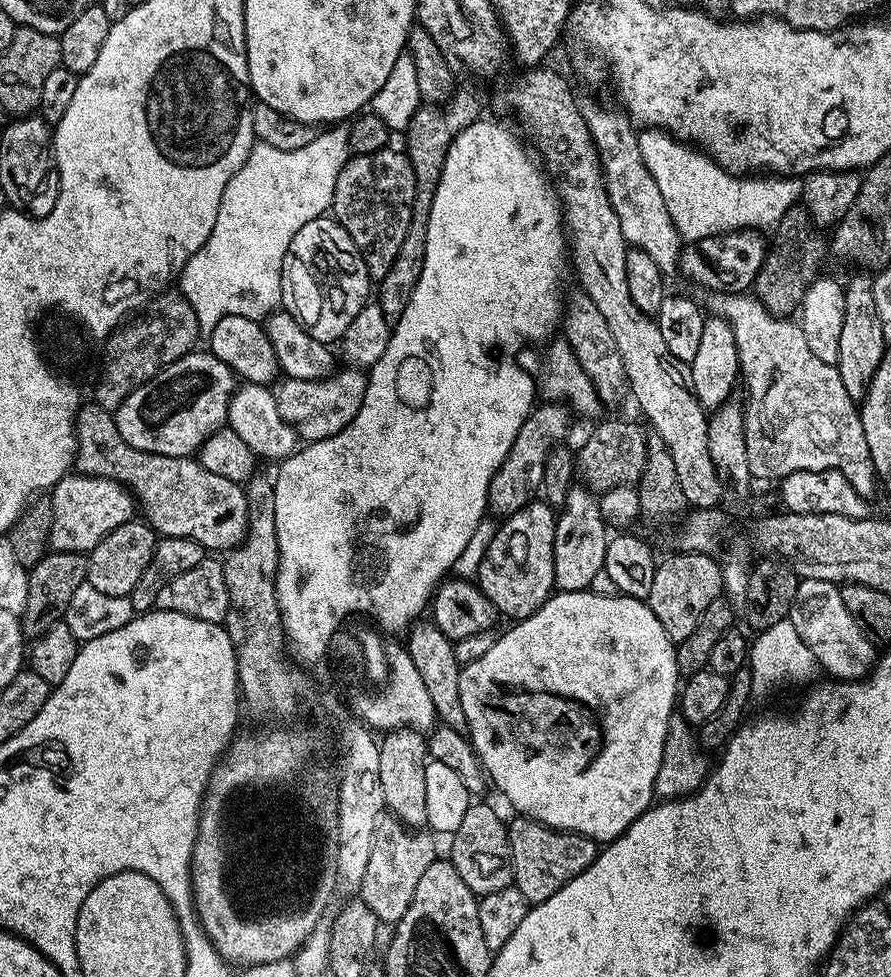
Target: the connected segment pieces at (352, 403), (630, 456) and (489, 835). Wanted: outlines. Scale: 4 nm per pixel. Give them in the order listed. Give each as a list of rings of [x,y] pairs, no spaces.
[[[344,366],[344,369],[332,372],[327,379],[316,381],[300,381],[285,379],[281,388],[275,389],[278,402],[278,414],[295,428],[301,441],[311,442],[330,438],[344,429],[355,418],[364,401],[367,375],[355,366]]]
[[[604,420],[575,453],[579,479],[589,492],[603,494],[623,484],[635,485],[646,466],[648,436],[632,420]]]
[[[469,803],[466,815],[462,817],[458,830],[451,833],[450,840],[454,870],[458,870],[462,882],[466,882],[477,897],[494,894],[494,890],[502,890],[513,883],[508,825],[503,819],[500,821],[499,814],[490,805]]]

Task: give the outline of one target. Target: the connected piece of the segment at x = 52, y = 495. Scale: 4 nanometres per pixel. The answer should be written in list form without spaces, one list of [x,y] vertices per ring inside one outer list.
[[[72,472],[64,476],[50,490],[48,497],[53,506],[48,543],[54,552],[90,553],[106,534],[131,522],[138,512],[136,499],[127,488],[112,479],[84,473]]]

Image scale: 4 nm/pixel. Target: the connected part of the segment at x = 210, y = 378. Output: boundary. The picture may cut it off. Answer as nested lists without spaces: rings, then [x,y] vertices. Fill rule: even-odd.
[[[193,350],[135,388],[114,415],[118,434],[138,450],[167,456],[192,456],[202,442],[228,423],[228,407],[238,377],[211,350]]]

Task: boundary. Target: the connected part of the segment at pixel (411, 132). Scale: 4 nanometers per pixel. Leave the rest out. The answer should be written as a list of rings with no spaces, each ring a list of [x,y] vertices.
[[[456,90],[451,99],[443,106],[421,106],[414,114],[406,131],[408,147],[406,153],[416,179],[416,193],[413,202],[413,218],[410,228],[399,247],[398,256],[394,259],[389,273],[379,280],[380,296],[378,303],[388,315],[389,321],[395,322],[406,310],[406,302],[410,302],[410,294],[414,294],[414,286],[418,284],[418,274],[422,274],[422,258],[426,258],[426,226],[430,222],[430,206],[434,202],[434,190],[438,190],[438,178],[442,174],[444,159],[454,138],[466,126],[470,126],[481,115],[480,96],[476,92]]]

